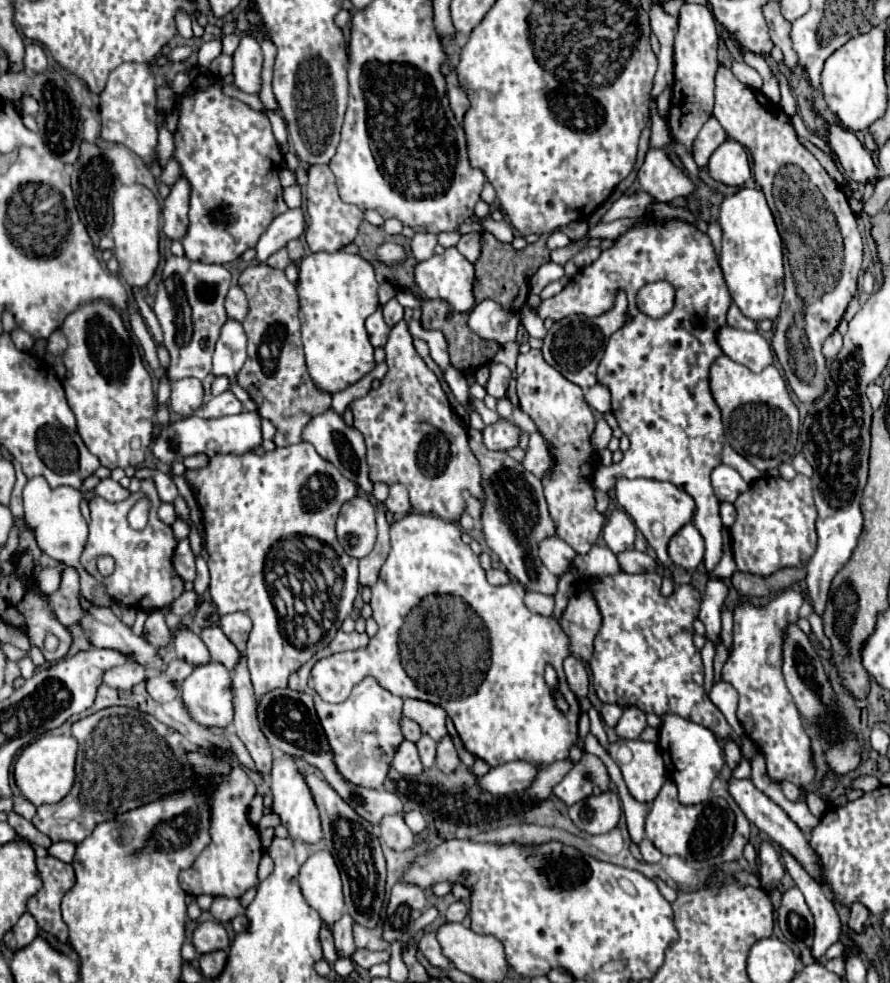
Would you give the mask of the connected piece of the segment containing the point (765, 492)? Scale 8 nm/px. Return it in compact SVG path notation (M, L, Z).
M797 475L793 481L763 477L751 483L747 493L735 501L737 521L733 523L731 541L733 557L739 571L771 575L785 567L805 567L815 553L815 503L811 479Z

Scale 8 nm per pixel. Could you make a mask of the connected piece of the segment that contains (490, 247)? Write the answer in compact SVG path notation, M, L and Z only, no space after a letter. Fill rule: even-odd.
M483 233L481 235L481 255L473 265L475 267L475 285L473 285L475 301L479 303L483 299L495 299L507 311L519 311L527 301L527 281L529 281L529 277L543 263L549 261L549 249L547 249L545 241L547 241L547 235L541 235L537 239L537 243L527 245L527 249L523 249L523 251L515 251L509 243L497 241L491 233ZM509 267L513 267L513 269L509 271Z

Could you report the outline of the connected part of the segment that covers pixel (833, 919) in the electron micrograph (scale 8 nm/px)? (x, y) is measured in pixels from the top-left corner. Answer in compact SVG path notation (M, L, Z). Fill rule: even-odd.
M783 853L785 867L789 875L793 877L795 885L805 895L805 903L809 905L811 913L815 915L815 943L813 943L813 957L819 959L829 945L833 945L841 937L841 919L839 913L833 907L831 897L821 889L821 885L807 877L805 869L791 857L789 853Z

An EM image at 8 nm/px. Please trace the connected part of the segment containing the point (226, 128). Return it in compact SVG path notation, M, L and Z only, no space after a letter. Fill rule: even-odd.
M231 75L227 77L215 77L215 83L209 85L209 89L205 91L199 91L195 85L191 85L187 89L185 95L179 97L179 107L181 107L181 115L179 115L179 125L177 125L177 133L175 133L175 159L179 161L181 165L181 171L183 175L189 179L191 183L191 203L189 203L189 227L187 227L187 233L183 235L181 239L181 245L185 249L185 257L191 259L191 261L201 261L201 263L231 263L235 261L237 257L241 257L247 249L255 247L259 237L265 233L265 229L271 225L271 221L279 215L279 213L285 213L289 207L285 205L283 201L283 187L279 183L279 171L283 169L283 155L279 151L279 145L273 137L273 131L271 131L271 123L267 119L265 113L261 111L253 111L249 105L237 101L237 99L231 99L227 97L223 91L221 91L221 83L231 83Z

